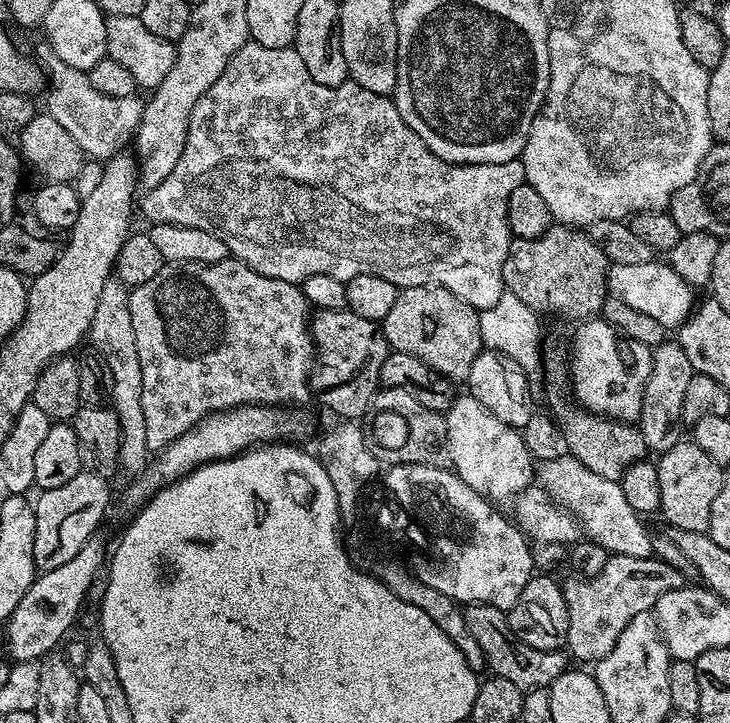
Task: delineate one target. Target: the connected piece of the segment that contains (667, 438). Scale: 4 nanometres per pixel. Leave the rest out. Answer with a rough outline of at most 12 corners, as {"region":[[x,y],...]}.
{"region":[[679,343],[652,348],[638,427],[653,453],[682,439],[693,376]]}

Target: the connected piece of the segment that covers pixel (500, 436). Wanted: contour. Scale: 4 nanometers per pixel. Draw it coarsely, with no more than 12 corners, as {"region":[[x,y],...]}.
{"region":[[457,395],[444,416],[448,459],[489,501],[529,491],[521,433]]}

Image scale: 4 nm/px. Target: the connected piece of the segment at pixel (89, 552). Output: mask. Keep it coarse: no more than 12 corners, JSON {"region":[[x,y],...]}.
{"region":[[93,538],[6,621],[13,661],[49,655],[106,564]]}

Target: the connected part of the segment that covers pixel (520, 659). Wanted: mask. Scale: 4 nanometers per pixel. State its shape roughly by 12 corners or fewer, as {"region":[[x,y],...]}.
{"region":[[466,604],[484,663],[521,690],[548,688],[563,651],[518,643],[505,609]]}

